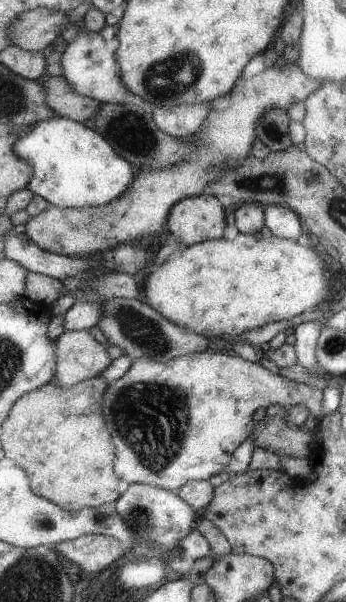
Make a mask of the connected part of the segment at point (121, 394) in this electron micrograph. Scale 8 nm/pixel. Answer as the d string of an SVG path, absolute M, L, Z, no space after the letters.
M208 350L203 353L193 355L175 356L175 359L169 359L165 363L155 363L152 359L133 360L129 368L117 380L110 382L107 386L107 395L102 395L103 399L103 419L107 419L107 427L111 427L111 439L115 439L115 451L119 451L119 459L115 459L115 471L119 471L119 479L123 479L125 485L129 483L139 483L153 485L153 487L163 488L169 491L176 491L185 482L208 480L209 477L223 471L231 459L231 453L237 446L245 441L245 438L254 430L254 411L258 408L266 408L271 404L281 405L281 407L291 407L301 403L305 405L310 415L313 415L317 421L323 416L323 395L322 390L317 391L315 388L295 383L285 379L281 375L275 375L263 366L243 360L240 356L232 352L211 352Z

